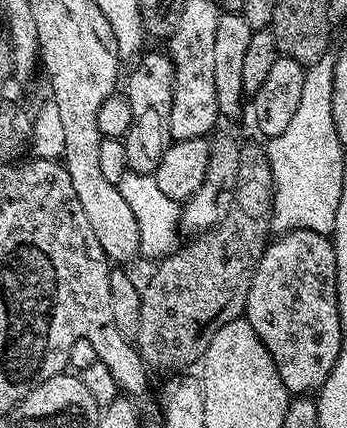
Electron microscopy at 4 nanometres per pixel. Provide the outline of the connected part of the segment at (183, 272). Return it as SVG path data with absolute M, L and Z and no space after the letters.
M244 142L239 148L239 164L237 165L237 189L233 193L233 201L227 210L227 216L216 226L212 227L200 234L199 239L192 247L187 245L180 246L178 251L167 258L158 260L155 272L147 279L147 284L142 284L139 296L141 297L141 321L137 325L137 337L134 339L134 346L139 352L139 356L147 364L148 368L159 371L179 371L182 367L187 367L190 363L198 364L202 360L206 350L209 349L209 343L213 339L213 335L217 333L223 325L226 325L234 319L240 318L247 310L247 298L249 297L249 289L253 285L253 273L257 269L257 265L261 261L264 249L267 248L269 242L269 232L271 231L271 206L275 200L275 182L273 181L273 171L269 165L266 146L255 143Z

